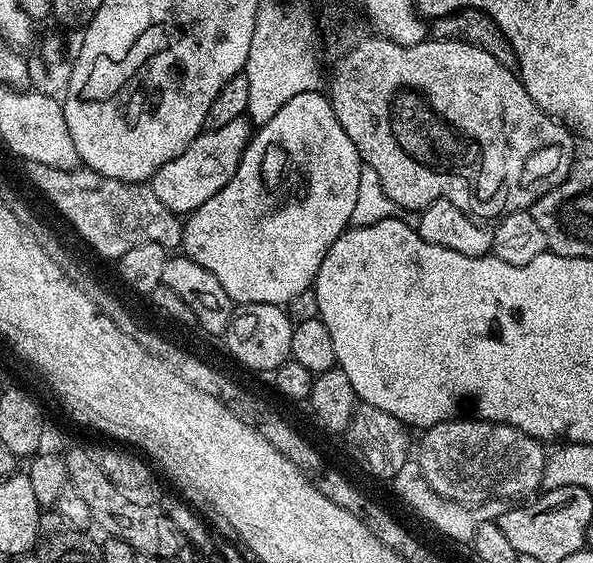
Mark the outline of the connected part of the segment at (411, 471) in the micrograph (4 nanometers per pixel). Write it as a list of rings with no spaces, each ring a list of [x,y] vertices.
[[[409,459],[404,463],[403,467],[392,477],[391,486],[393,486],[396,495],[437,532],[455,543],[465,543],[465,545],[472,542],[481,525],[487,522],[498,522],[501,515],[505,515],[515,506],[514,500],[507,497],[489,499],[485,503],[475,505],[465,505],[457,503],[455,500],[445,499],[433,491],[433,487],[425,479],[417,459]]]

